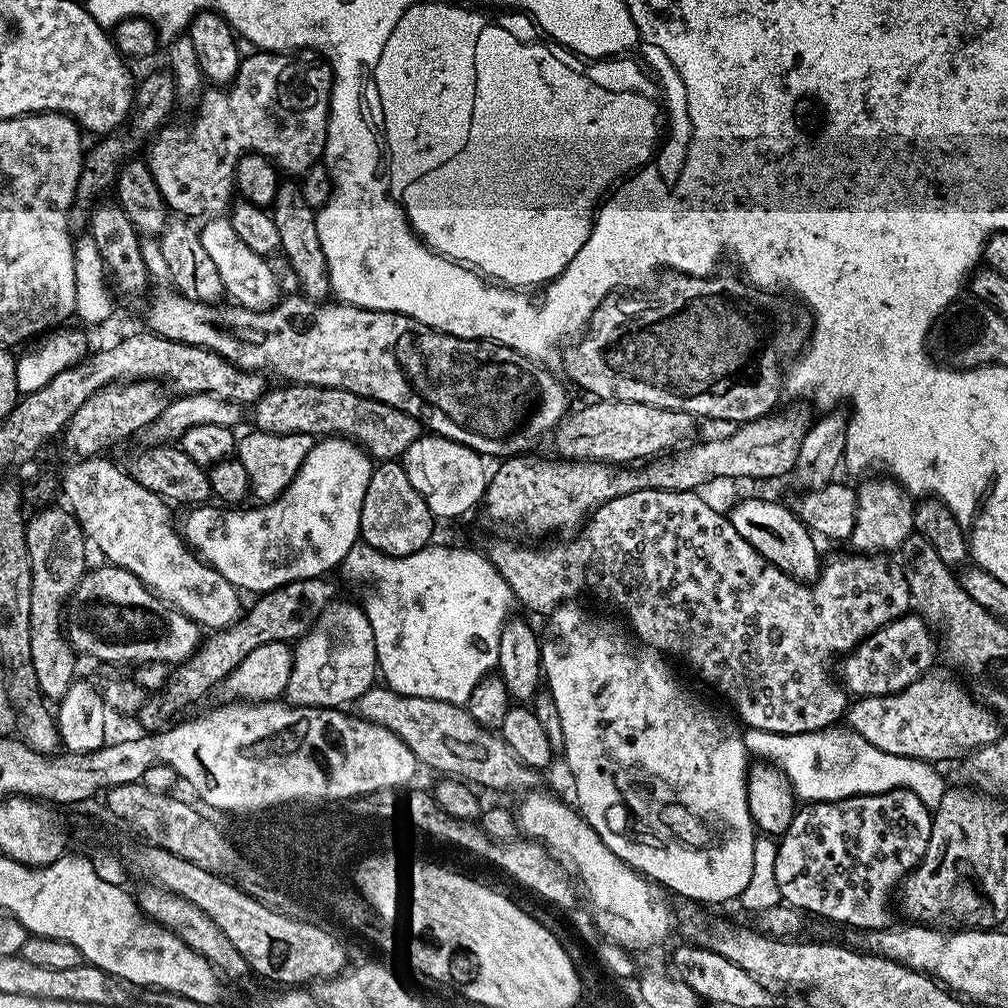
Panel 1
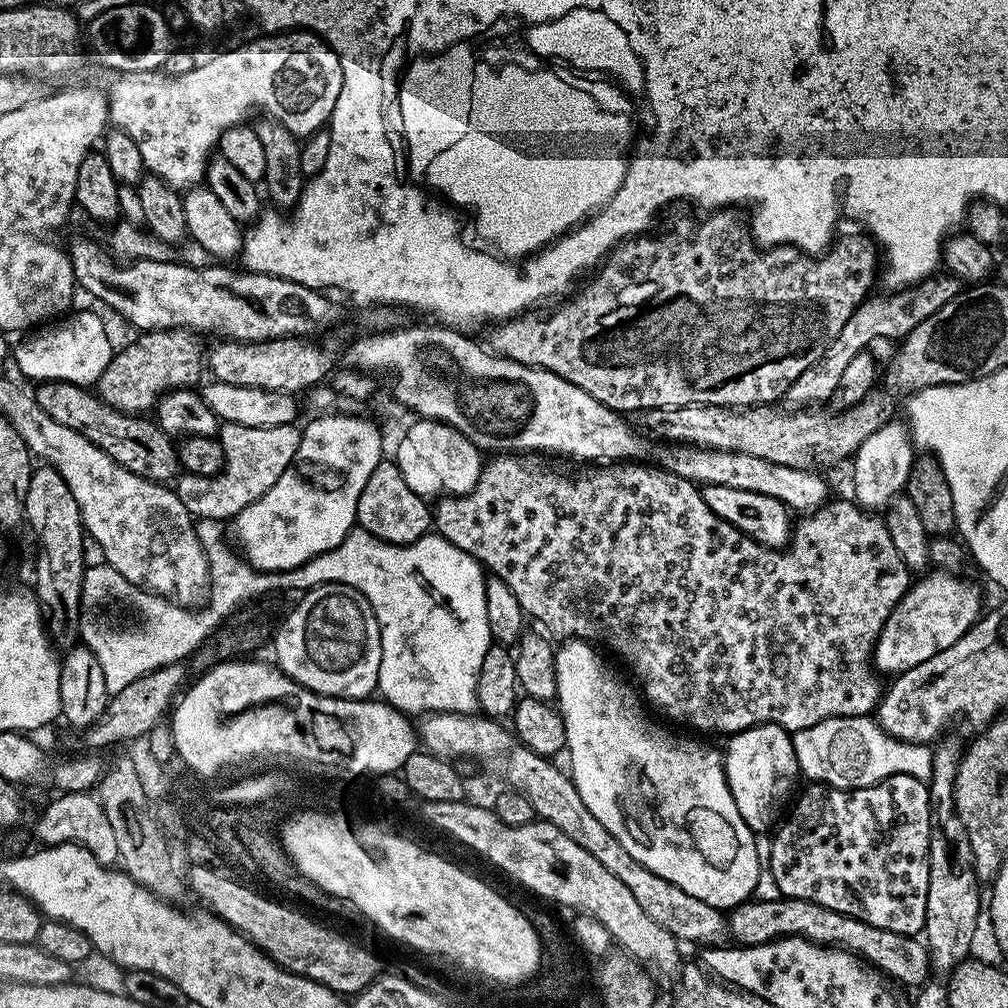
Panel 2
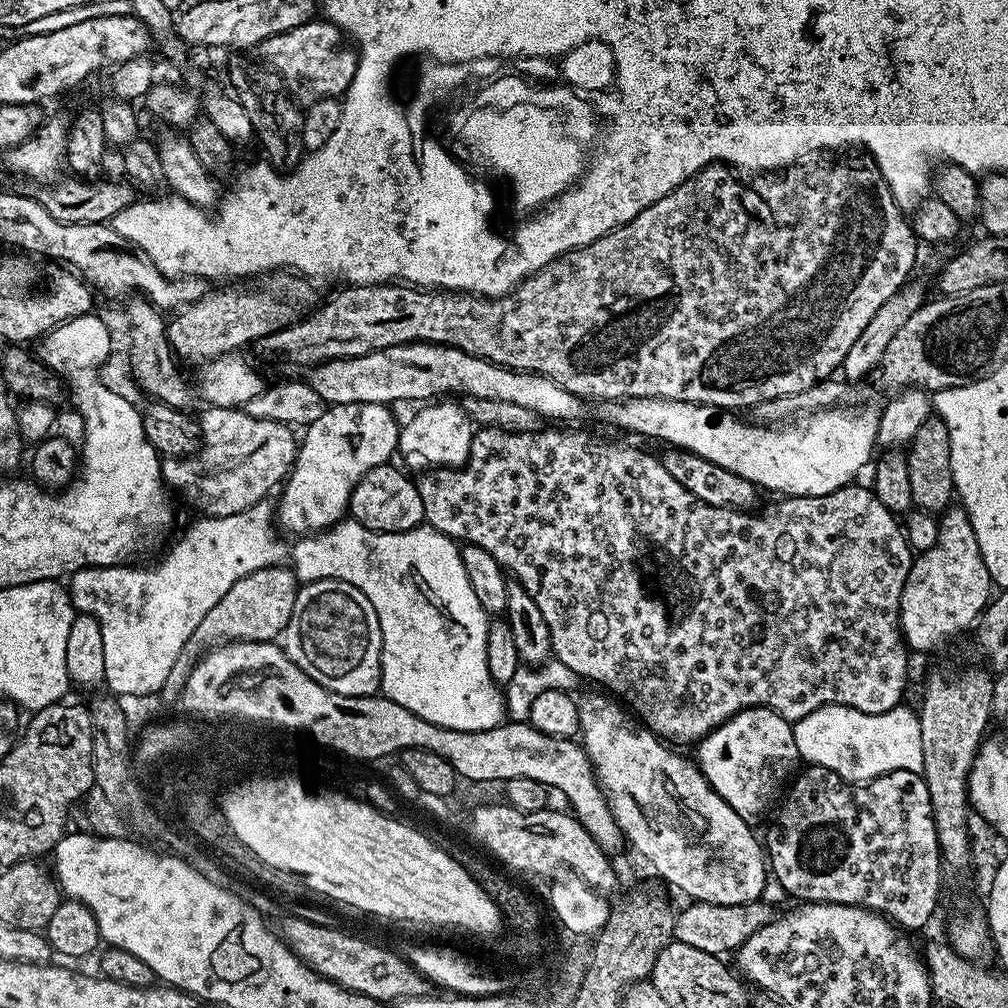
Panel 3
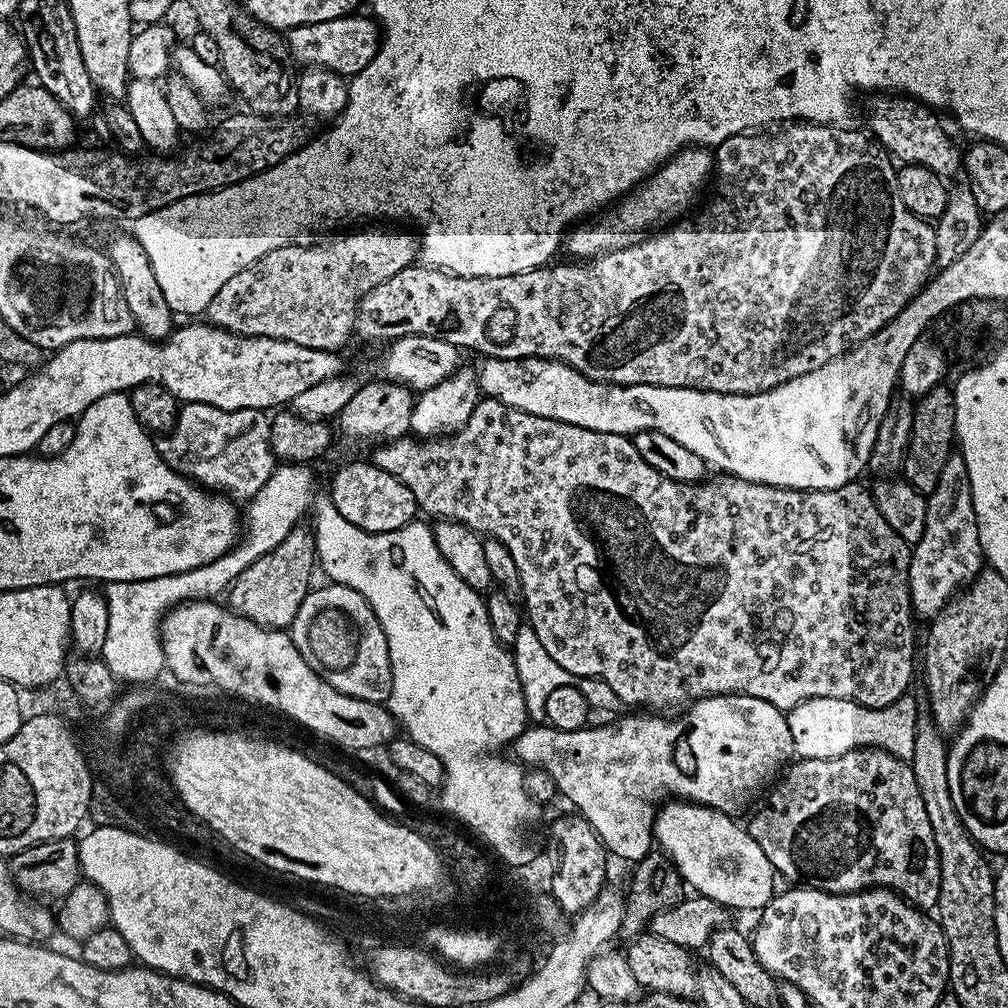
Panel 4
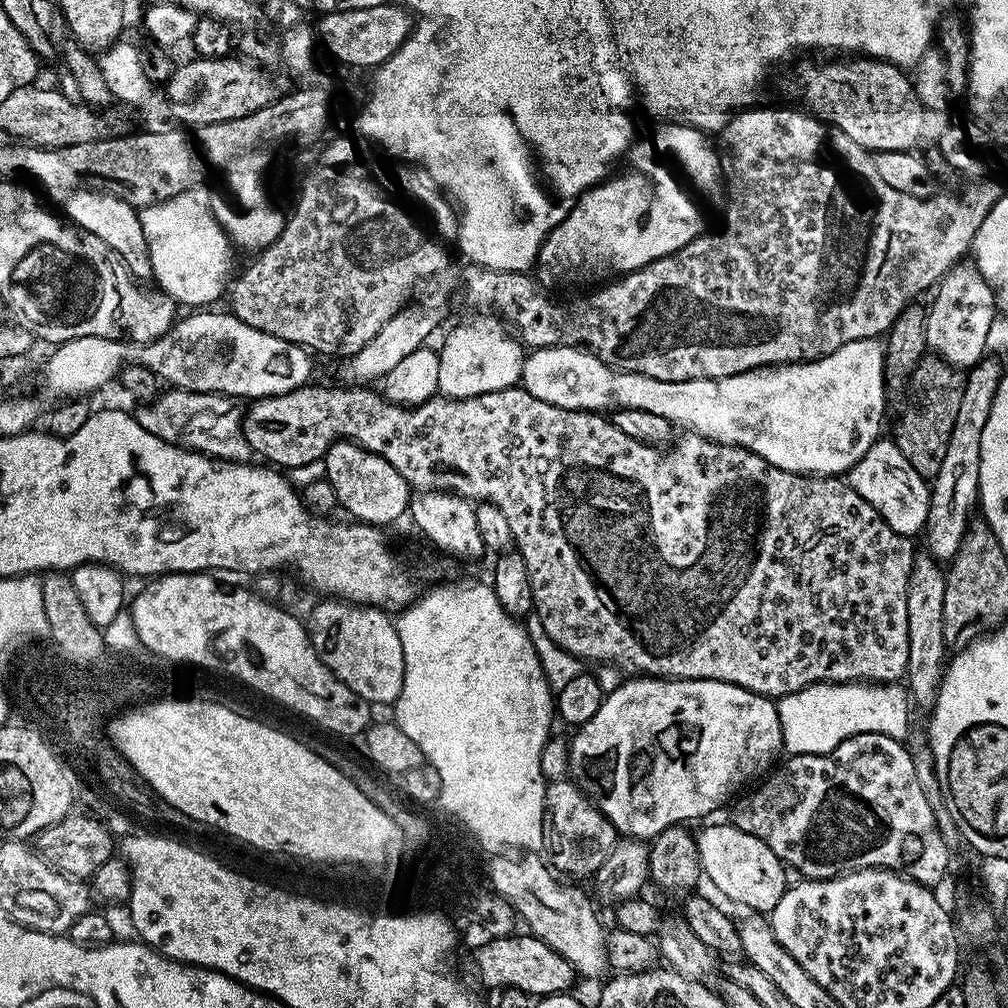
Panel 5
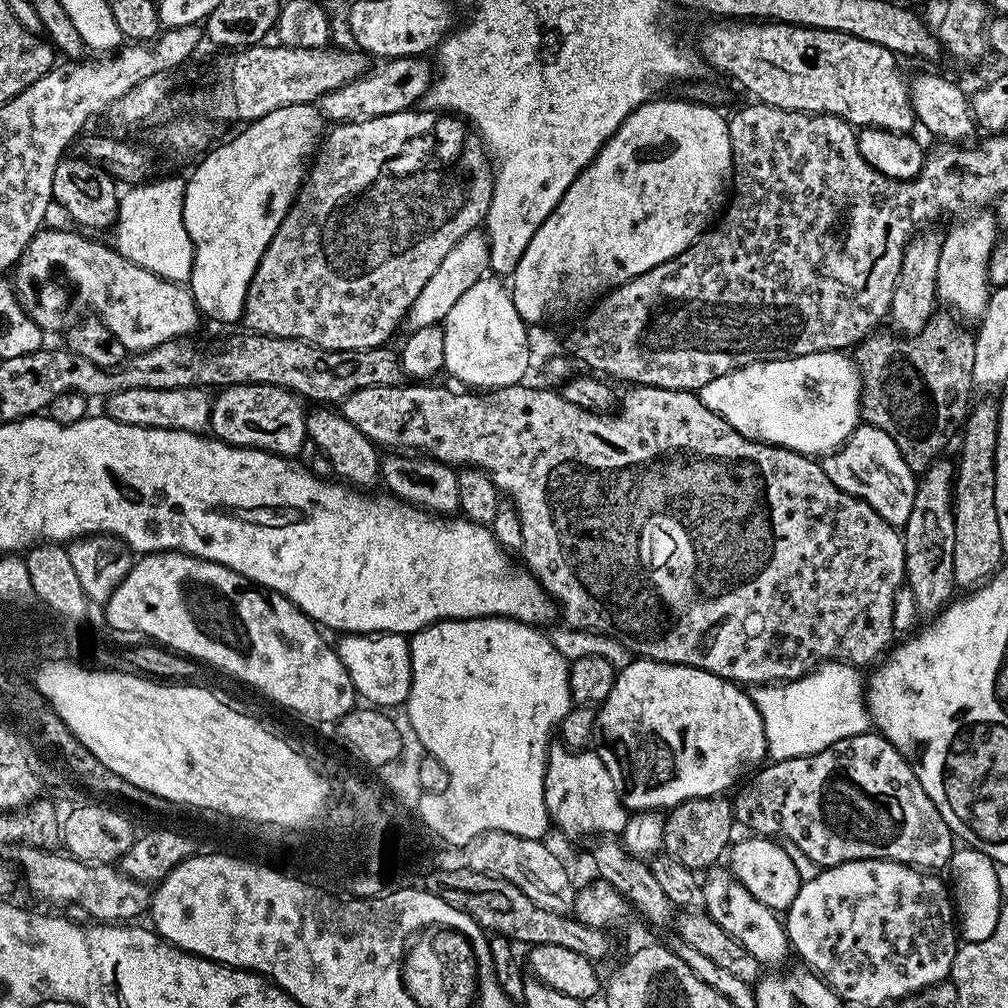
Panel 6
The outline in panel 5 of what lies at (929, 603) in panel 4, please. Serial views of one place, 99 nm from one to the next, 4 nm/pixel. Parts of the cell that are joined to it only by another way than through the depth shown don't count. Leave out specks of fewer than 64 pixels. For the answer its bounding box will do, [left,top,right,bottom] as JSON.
[923,358,1002,562]

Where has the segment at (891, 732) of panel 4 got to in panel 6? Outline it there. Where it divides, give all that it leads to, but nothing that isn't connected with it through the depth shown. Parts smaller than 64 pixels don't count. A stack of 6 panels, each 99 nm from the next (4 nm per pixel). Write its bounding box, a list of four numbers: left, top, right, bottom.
[750,662,869,761]

